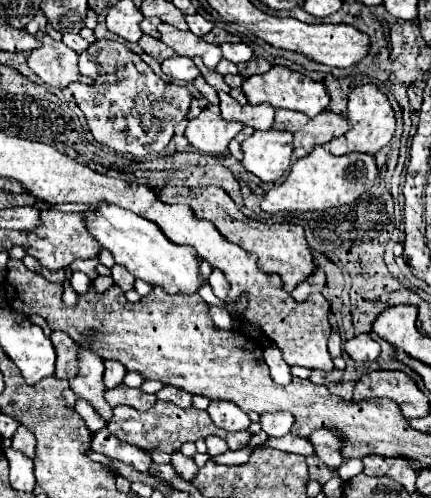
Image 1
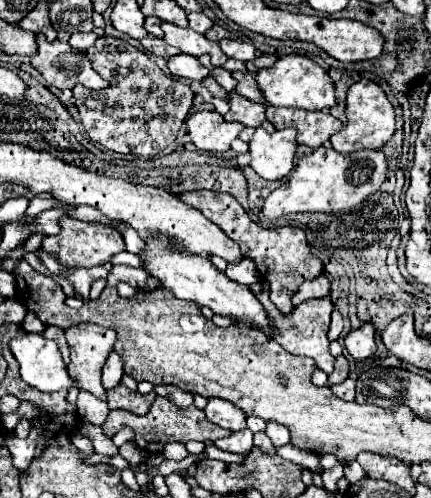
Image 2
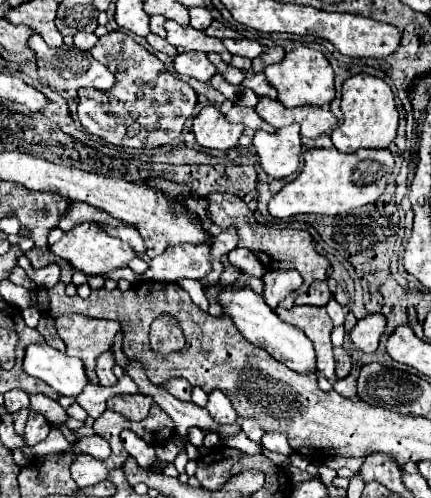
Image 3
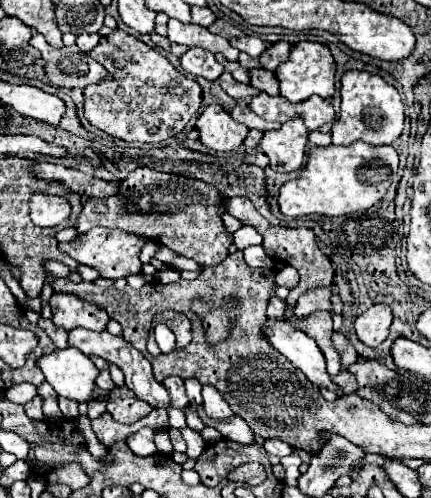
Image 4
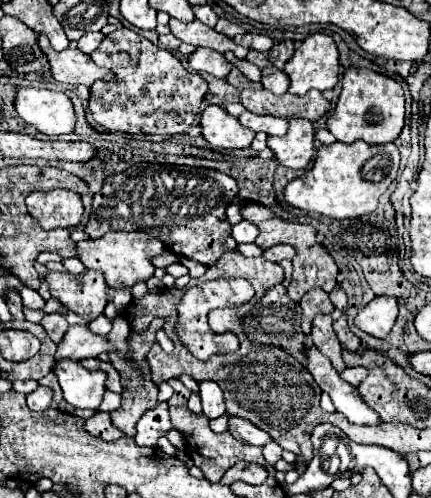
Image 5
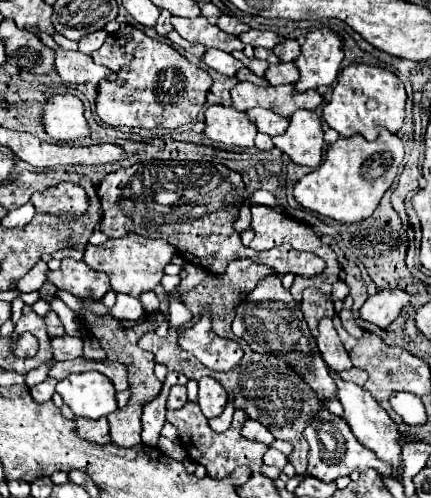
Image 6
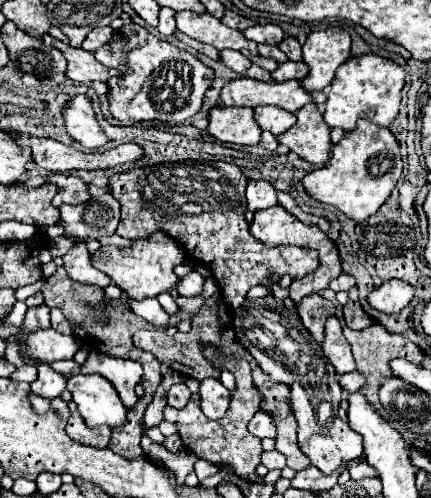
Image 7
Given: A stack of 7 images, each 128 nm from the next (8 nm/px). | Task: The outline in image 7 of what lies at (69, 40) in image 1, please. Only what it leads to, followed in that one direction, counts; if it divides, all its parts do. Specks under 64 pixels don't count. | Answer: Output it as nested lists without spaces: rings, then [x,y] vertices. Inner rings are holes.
[[[104,26],[104,28],[94,28],[94,30],[86,36],[86,40],[84,40],[82,48],[84,48],[84,50],[94,52],[94,50],[98,50],[100,46],[108,44],[108,42],[110,42],[110,38],[112,38],[112,34],[114,34],[114,30],[112,30],[110,26]]]

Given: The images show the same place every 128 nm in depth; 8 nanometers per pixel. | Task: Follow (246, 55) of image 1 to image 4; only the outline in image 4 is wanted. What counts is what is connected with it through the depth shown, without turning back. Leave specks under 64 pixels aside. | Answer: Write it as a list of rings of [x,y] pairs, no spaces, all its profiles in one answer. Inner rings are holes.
[[[258,36],[230,38],[230,44],[232,44],[234,48],[238,48],[238,50],[242,50],[242,52],[246,52],[246,54],[254,56],[254,58],[258,58],[258,56],[264,52],[264,48],[266,48],[266,44],[264,44]]]

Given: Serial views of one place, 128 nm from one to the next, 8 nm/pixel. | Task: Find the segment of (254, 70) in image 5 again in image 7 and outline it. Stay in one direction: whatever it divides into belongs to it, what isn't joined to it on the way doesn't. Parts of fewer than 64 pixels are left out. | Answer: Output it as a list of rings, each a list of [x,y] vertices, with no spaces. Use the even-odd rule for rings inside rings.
[[[248,52],[246,56],[248,56],[254,64],[262,66],[262,68],[264,68],[264,70],[268,70],[268,72],[274,72],[274,70],[278,68],[278,62],[276,62],[274,58],[264,58],[264,56],[260,56],[260,54],[256,54],[256,56],[254,56],[254,54],[250,54],[250,52]]]

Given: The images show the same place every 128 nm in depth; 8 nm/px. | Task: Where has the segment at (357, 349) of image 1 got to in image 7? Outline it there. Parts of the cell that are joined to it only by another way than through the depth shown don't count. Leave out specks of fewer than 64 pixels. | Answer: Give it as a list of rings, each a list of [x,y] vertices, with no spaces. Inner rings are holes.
[[[386,280],[382,282],[380,288],[374,288],[368,294],[370,306],[386,314],[400,312],[404,306],[408,306],[412,298],[414,298],[414,288],[404,280]]]

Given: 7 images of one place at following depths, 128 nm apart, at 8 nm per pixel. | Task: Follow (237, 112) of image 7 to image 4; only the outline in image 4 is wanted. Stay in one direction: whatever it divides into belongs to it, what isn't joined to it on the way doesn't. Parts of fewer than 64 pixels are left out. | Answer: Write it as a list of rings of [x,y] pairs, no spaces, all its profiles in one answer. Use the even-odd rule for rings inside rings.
[[[210,104],[196,120],[196,128],[200,132],[200,142],[206,148],[218,152],[230,152],[240,148],[248,134],[248,128],[234,122],[220,104]]]

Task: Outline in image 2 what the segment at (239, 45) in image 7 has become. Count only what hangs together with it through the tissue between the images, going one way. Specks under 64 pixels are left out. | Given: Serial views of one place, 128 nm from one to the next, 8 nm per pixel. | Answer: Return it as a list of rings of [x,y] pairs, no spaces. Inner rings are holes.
[[[164,22],[162,30],[164,30],[164,42],[180,48],[184,54],[192,54],[192,56],[210,54],[214,66],[222,66],[228,60],[228,56],[224,56],[224,52],[220,50],[218,42],[208,40],[204,34],[198,34],[192,28],[180,28],[170,22]]]

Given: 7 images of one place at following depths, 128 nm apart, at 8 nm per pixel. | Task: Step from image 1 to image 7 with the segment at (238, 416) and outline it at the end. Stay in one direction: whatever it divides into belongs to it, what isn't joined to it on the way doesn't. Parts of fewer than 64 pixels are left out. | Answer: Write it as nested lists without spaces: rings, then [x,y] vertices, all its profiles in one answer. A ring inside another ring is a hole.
[[[206,378],[200,384],[200,400],[202,400],[202,410],[210,420],[218,420],[224,416],[230,404],[230,390],[214,378]]]

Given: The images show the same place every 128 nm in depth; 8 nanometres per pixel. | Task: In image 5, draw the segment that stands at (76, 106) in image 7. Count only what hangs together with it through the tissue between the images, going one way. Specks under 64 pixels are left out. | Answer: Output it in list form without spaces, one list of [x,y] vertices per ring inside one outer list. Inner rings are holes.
[[[18,88],[14,106],[26,124],[46,136],[72,134],[76,128],[74,106],[64,92]]]

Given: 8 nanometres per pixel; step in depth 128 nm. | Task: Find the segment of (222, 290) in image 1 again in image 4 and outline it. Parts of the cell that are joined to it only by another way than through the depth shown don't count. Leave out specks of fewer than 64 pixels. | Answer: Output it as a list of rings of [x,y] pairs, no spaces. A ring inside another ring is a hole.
[[[242,226],[242,228],[238,228],[238,230],[232,234],[232,238],[234,238],[234,244],[236,244],[240,250],[244,250],[246,246],[252,246],[252,244],[260,244],[260,242],[262,242],[262,236],[260,236],[252,226]]]

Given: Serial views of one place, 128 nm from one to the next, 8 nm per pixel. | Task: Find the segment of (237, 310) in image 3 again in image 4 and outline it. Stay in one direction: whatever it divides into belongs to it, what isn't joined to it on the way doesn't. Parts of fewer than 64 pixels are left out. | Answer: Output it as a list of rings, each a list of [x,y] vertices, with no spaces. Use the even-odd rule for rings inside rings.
[[[266,320],[262,332],[268,336],[270,344],[280,354],[284,354],[292,364],[296,364],[296,368],[300,368],[306,374],[306,378],[312,384],[332,390],[338,396],[344,396],[344,392],[330,380],[330,374],[326,372],[324,364],[324,354],[310,336],[306,336],[294,324],[280,320]]]

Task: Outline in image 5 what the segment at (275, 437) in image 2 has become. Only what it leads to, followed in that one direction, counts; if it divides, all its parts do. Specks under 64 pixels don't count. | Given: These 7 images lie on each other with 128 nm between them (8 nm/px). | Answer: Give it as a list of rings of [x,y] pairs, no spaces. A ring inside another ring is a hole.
[[[268,442],[262,450],[264,450],[264,460],[272,466],[282,458],[282,448],[276,442]]]

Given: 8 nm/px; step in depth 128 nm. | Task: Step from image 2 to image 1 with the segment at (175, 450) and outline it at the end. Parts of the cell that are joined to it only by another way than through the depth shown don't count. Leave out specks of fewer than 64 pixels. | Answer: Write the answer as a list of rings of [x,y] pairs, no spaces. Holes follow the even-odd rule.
[[[172,452],[170,456],[172,456],[172,466],[174,466],[174,470],[176,470],[184,480],[190,482],[190,480],[196,476],[196,472],[198,472],[198,466],[194,464],[194,460],[188,458],[188,456],[184,456],[184,454],[180,454],[180,452]]]

